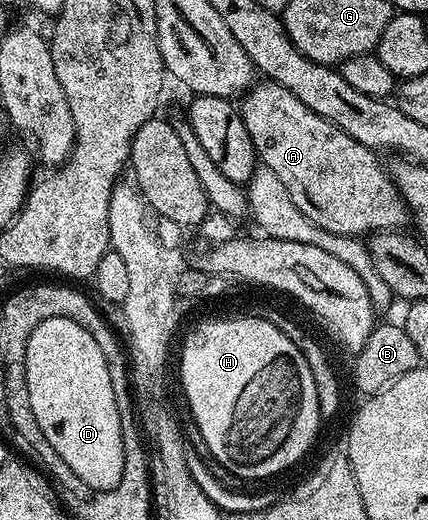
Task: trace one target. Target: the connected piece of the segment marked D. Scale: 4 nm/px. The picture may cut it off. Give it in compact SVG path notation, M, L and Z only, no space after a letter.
M64 317L45 319L36 327L33 335L29 335L27 349L23 352L23 372L25 374L25 384L29 387L29 403L33 407L33 416L37 419L41 431L44 432L45 439L53 445L53 450L61 455L65 463L69 465L70 470L78 478L83 479L88 484L91 491L104 493L113 487L117 487L117 483L121 483L121 471L125 471L125 447L121 435L121 419L117 411L117 399L113 399L113 383L109 379L109 367L105 363L105 355L101 355L101 347L97 343L97 339L93 339L93 335L89 331L85 331L85 327L81 327Z

